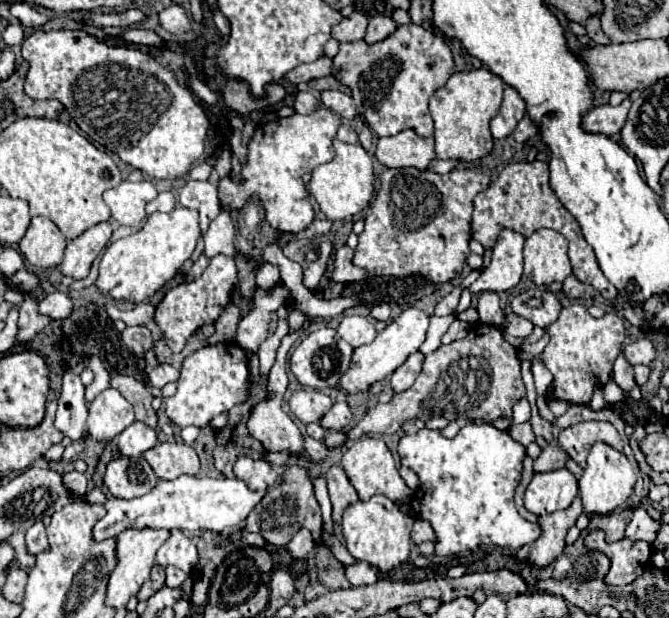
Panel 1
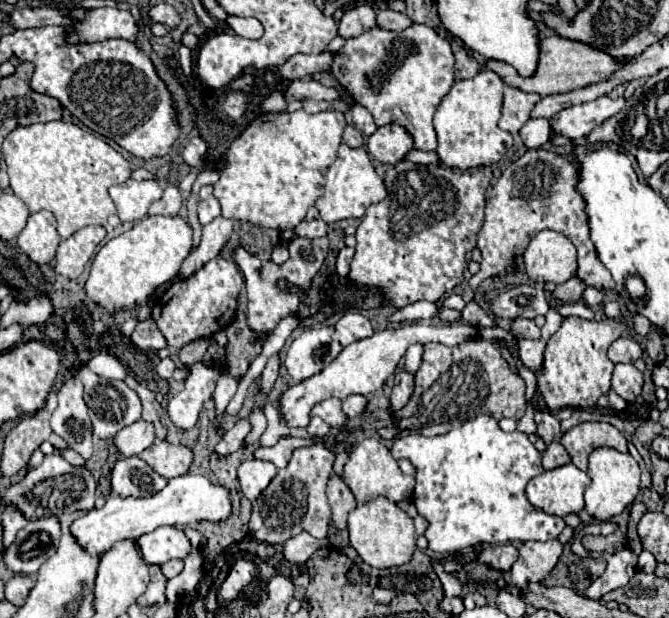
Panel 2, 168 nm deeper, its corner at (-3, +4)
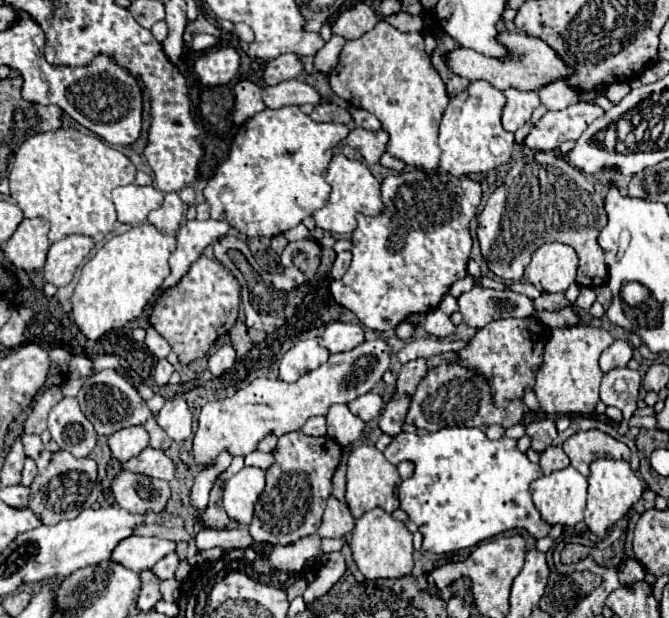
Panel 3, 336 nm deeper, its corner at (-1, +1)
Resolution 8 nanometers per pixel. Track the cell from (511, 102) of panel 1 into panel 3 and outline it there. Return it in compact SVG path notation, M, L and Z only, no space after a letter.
M507 89L503 93L507 97L503 117L501 117L503 127L505 131L515 133L531 119L533 109L539 105L539 97L535 91L519 91L519 89Z

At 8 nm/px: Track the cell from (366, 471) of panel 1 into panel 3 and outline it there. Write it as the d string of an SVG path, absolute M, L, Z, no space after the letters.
M359 445L353 447L349 457L347 457L347 495L345 501L351 509L351 515L355 519L363 517L367 511L381 507L387 513L393 513L399 507L399 497L397 497L397 487L401 483L399 471L395 465L391 465L383 453L377 447L371 445Z

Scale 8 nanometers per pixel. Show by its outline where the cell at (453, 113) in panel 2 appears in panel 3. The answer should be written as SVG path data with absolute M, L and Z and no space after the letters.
M473 81L461 95L449 101L439 127L441 169L461 177L469 173L487 173L509 163L515 137L501 125L503 105L505 95L487 81Z

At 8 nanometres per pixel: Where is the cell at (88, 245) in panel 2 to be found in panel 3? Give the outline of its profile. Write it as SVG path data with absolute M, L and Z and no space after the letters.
M69 235L53 243L47 251L43 279L47 283L53 283L55 287L67 285L93 247L95 247L93 239L85 235Z

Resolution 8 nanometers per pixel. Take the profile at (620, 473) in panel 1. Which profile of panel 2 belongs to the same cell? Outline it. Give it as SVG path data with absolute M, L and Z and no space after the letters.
M595 448L589 456L589 468L587 476L591 478L591 484L585 488L585 510L597 518L597 520L609 520L625 510L627 504L635 500L639 494L639 464L633 460L633 456L627 452L617 452L613 448Z

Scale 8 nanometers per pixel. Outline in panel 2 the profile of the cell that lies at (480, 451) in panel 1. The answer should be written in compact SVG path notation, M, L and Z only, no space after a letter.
M477 416L473 420L463 422L459 428L451 428L443 436L427 438L423 434L409 434L395 440L391 448L393 458L407 458L415 468L415 492L413 504L417 512L429 520L429 528L425 532L429 540L429 548L433 552L457 552L477 544L505 544L513 540L551 540L561 534L565 528L563 518L549 516L537 508L533 508L525 496L527 482L543 472L539 452L529 442L523 432L503 432L499 422L491 416Z

